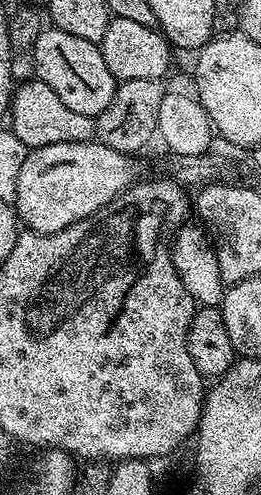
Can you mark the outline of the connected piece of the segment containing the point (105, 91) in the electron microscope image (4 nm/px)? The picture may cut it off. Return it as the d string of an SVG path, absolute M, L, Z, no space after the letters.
M51 25L37 37L33 57L37 78L49 85L69 109L97 117L113 101L117 80L109 73L99 44L85 41L85 37L73 37L73 33L65 33Z

